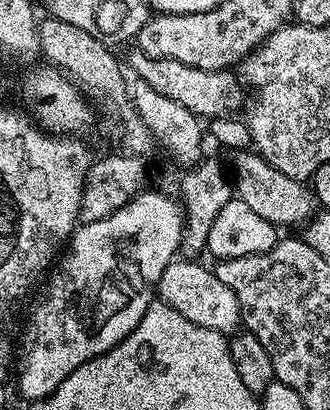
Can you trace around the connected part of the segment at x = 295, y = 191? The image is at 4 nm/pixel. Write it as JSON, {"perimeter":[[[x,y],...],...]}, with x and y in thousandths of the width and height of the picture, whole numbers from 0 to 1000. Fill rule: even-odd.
{"perimeter":[[[758,363],[715,366],[697,378],[694,415],[706,427],[706,463],[721,490],[755,498],[791,537],[815,537],[839,556],[858,551],[894,551],[927,544],[945,529],[942,493],[948,502],[948,473],[930,463],[915,441],[903,434],[864,429],[864,420],[839,420],[803,393],[788,376],[764,371]]]}

